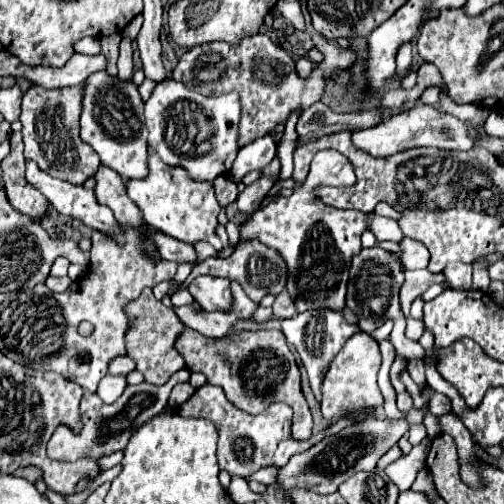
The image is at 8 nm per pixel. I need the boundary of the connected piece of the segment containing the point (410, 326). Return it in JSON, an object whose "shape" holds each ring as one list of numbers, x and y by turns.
{"shape":[[408,317,408,319,406,319,406,337,412,339,412,341,418,341,422,333,424,333,424,325,422,325,422,321,416,321,416,319]]}

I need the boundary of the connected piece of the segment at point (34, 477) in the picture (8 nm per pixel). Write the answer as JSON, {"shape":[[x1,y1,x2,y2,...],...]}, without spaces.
{"shape":[[32,465,32,467,20,467,20,469,16,469,16,475,28,479,30,483,36,483,36,481,42,477,42,471]]}

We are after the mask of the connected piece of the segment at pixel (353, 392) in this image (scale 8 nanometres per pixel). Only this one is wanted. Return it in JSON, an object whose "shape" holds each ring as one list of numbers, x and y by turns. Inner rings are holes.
{"shape":[[358,333,346,341,342,351,338,353,338,359,330,365,330,371,326,375,324,387,322,387,322,415,332,421,342,415,348,415,350,411,364,409,364,407,380,407,384,403,382,393,376,383,376,375,380,369,380,349,378,343,368,337,366,333]]}

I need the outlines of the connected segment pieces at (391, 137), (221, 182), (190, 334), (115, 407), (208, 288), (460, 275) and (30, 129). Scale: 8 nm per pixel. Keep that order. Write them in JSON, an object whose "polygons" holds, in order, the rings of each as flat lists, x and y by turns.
{"polygons":[[[418,103,416,107,412,107,404,113,392,115,390,119,382,121,376,127,354,131,352,143,354,143,354,147,370,153,372,157,390,157,390,155,396,155,400,151,414,149,414,147,438,147,438,149,450,149,450,151,454,151,454,149,468,151,468,149,472,149,474,141,468,137,466,131,468,131,468,127,462,121,458,121,456,117,452,117,432,105]],[[220,175,218,179,214,179,212,185,214,185,214,189,216,189,216,199,218,199,218,203,220,203,222,209,226,209,228,205,236,203,238,189,236,189,236,185,234,185,226,175]],[[184,327,176,339,176,349,186,361,190,371,206,375,208,383,224,389,226,397,244,413,258,415,274,401,284,401,294,409,294,439,306,441,312,435,312,415,308,403,300,391,300,371,292,351,286,345,286,337,278,329,258,331,234,331,220,339,210,339,198,331]],[[184,367,184,369,176,371,170,377,170,381,162,387,156,387,156,385,150,385,150,383,128,385,124,389,124,393,120,395,120,399,112,405,102,403,100,397,94,395,94,393,84,393,82,403,80,403,82,429,76,433,68,425,56,427,56,431,52,433,52,437,48,441,48,457,54,459,54,461,76,461,76,459,82,459,82,457,98,461,104,455,110,455,114,451,122,451,122,447,126,447,130,435,134,431,138,431,150,419,150,415,158,415,164,409,172,387,176,383,188,381,188,377,190,377,190,371]],[[200,275,188,285,188,291,202,305,204,311,216,311,216,309,230,307,232,295,230,295,230,281,228,279]],[[452,263,446,271,444,271,450,287,456,290,470,290,473,277,472,265,464,265,464,263]],[[32,85,22,97,22,135,24,135,24,157,38,163,42,171,62,181,82,185,98,169,100,159,90,145,82,143,78,135,78,103,82,89,62,87,62,89,44,89]]]}

